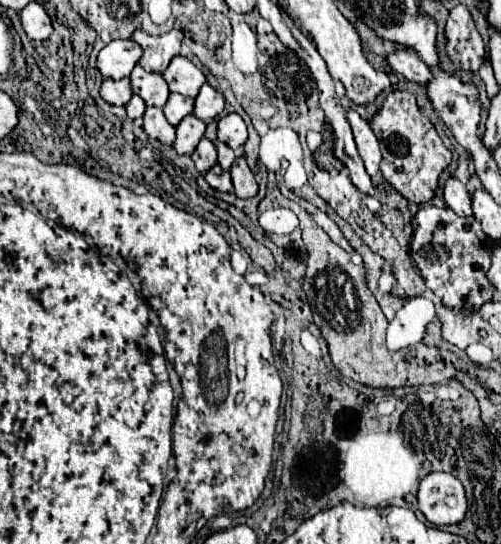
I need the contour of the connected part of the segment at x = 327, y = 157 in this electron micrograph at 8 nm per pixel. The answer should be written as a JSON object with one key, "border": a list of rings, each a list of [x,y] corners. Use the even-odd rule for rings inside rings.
{"border":[[[325,122],[323,128],[321,128],[321,136],[323,136],[323,144],[319,146],[319,150],[315,152],[315,162],[319,168],[323,170],[341,170],[343,168],[343,162],[335,158],[333,154],[333,128]]]}

